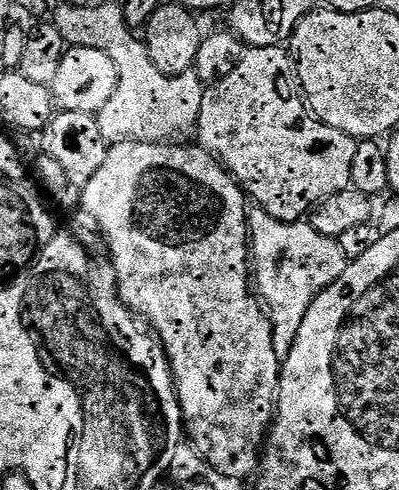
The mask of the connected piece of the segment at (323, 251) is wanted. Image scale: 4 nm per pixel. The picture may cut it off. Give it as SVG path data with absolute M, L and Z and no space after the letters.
M258 207L250 210L247 231L253 289L271 325L273 351L283 363L289 351L293 351L293 343L313 299L343 274L349 258L336 238L321 235L307 223L278 221Z

